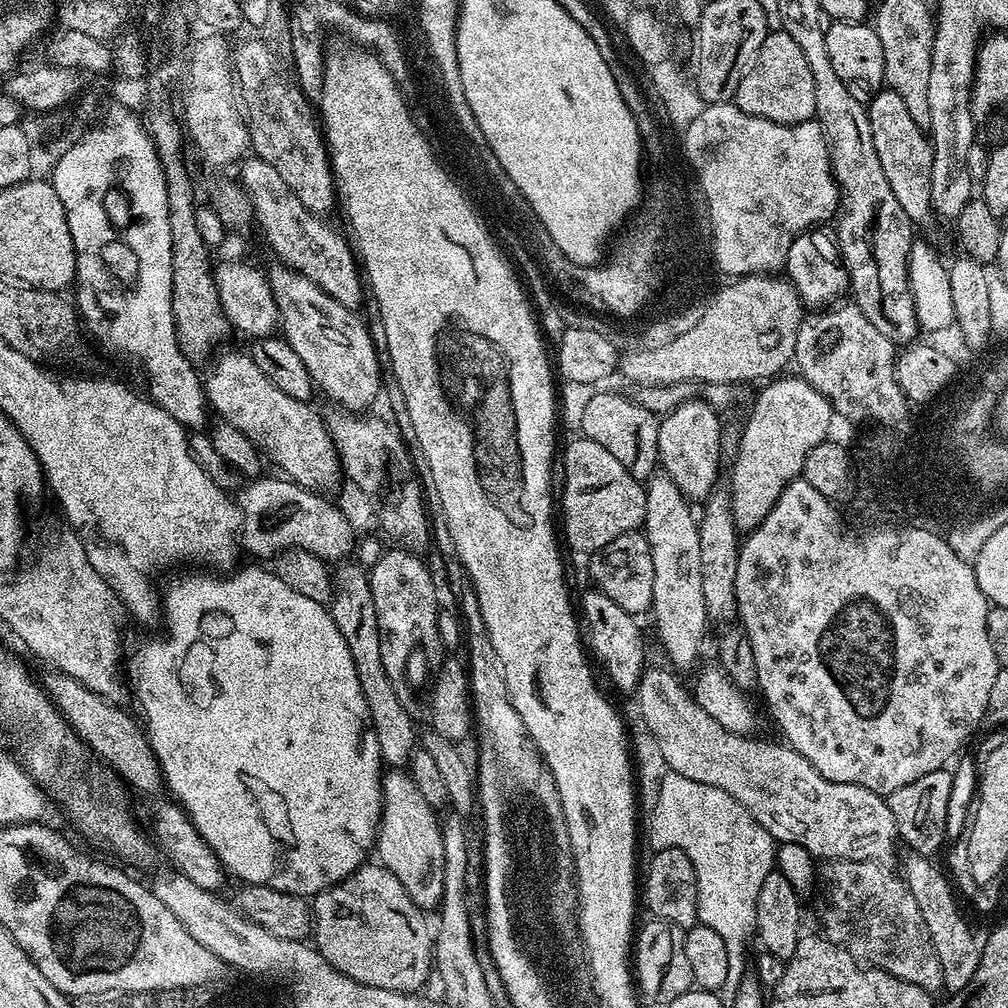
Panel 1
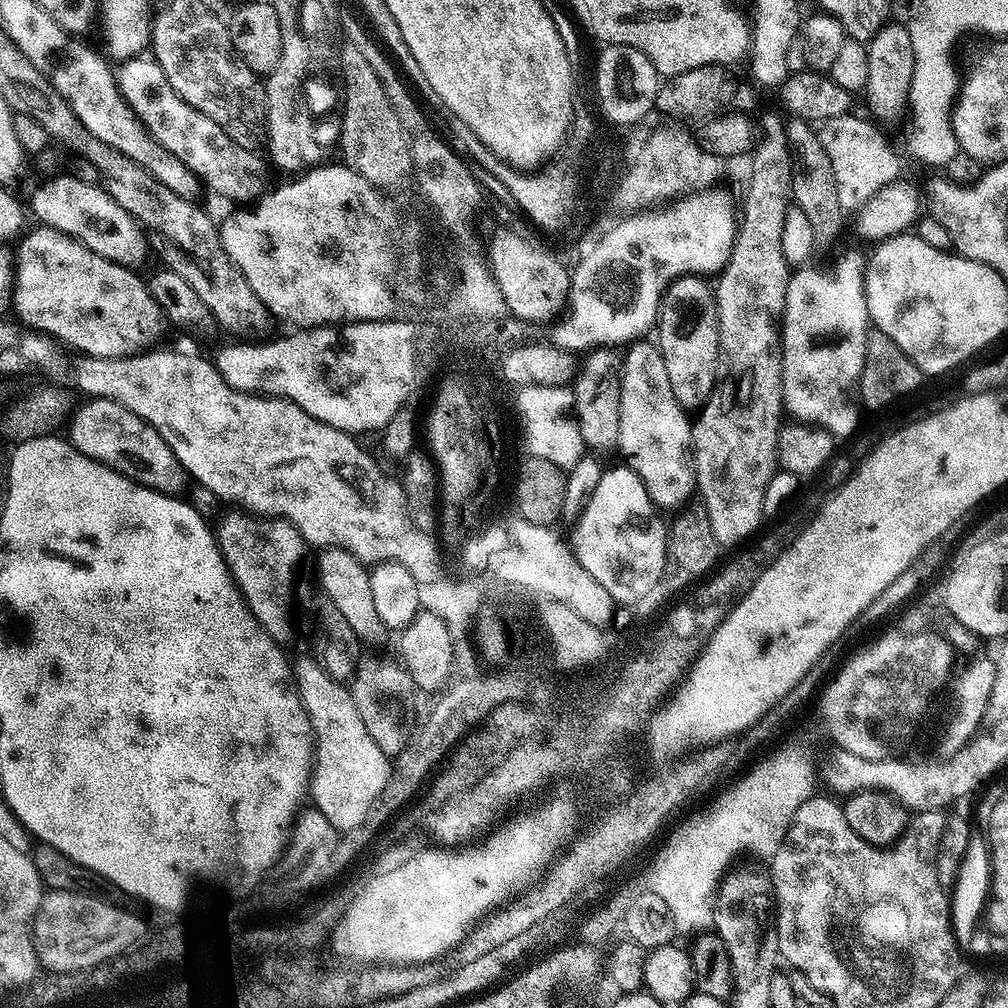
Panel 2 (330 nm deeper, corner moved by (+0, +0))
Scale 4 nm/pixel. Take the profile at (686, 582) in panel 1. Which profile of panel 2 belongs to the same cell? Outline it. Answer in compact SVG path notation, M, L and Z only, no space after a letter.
M641 338L627 345L622 356L620 385L622 386L620 411L622 419L618 422L618 452L624 455L623 463L631 472L638 474L638 478L646 486L646 494L650 494L657 509L676 510L687 505L691 501L688 499L697 491L696 469L692 462L693 421L678 402L678 398L674 398L674 390L670 390L670 377L666 374L666 362L662 362L660 349L651 339Z

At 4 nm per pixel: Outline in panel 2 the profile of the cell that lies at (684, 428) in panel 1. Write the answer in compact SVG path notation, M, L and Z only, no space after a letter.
M691 274L679 276L672 281L660 300L660 313L657 314L654 325L654 340L662 354L662 362L666 362L670 390L674 390L674 398L678 398L685 410L699 410L704 407L716 387L720 366L720 323L716 313L716 298L713 285L704 280L707 279L703 275Z

